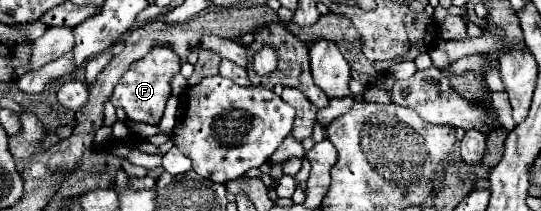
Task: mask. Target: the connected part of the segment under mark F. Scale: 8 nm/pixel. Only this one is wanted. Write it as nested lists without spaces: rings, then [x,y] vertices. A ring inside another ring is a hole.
[[[154,45],[154,49],[146,57],[130,65],[122,81],[114,87],[114,93],[110,95],[110,103],[114,107],[124,109],[130,121],[158,125],[162,119],[166,101],[172,95],[170,81],[178,71],[180,71],[180,57],[174,53],[174,49],[170,49],[170,45]]]

